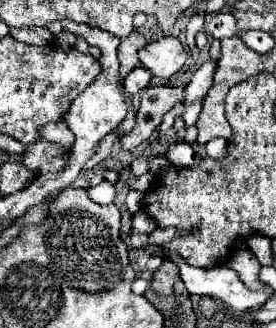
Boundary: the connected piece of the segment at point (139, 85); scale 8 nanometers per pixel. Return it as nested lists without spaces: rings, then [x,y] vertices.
[[[136,67],[136,69],[132,69],[132,71],[126,75],[126,79],[124,79],[124,89],[126,89],[130,95],[140,93],[142,89],[148,87],[150,79],[152,79],[150,71],[146,71],[144,67]]]

